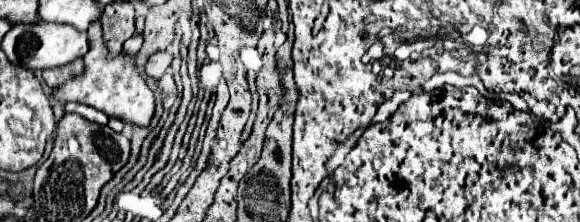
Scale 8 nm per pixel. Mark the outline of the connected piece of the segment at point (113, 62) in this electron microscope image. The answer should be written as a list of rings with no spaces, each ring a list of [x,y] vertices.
[[[99,23],[91,25],[89,37],[91,37],[91,49],[83,57],[83,63],[85,63],[83,73],[65,81],[59,87],[53,87],[53,97],[61,105],[69,101],[77,101],[77,103],[85,103],[103,111],[107,117],[115,117],[115,119],[121,119],[125,123],[133,123],[139,127],[149,127],[155,115],[155,95],[147,87],[141,73],[137,71],[135,57],[126,55],[122,51],[119,55],[111,55],[101,37]]]

